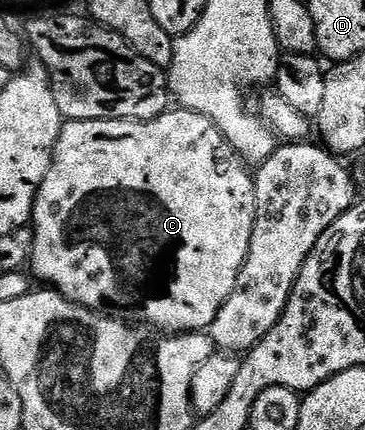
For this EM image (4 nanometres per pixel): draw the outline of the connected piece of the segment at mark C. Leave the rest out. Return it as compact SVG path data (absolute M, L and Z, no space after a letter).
M170 109L165 111L159 117L155 117L151 121L135 121L134 119L75 119L66 122L61 128L57 145L53 148L53 160L47 169L47 177L43 177L43 185L37 190L37 200L33 206L33 217L31 220L31 228L34 235L34 251L31 256L31 266L33 265L32 274L42 279L42 284L48 285L50 288L56 289L65 299L70 299L73 303L77 303L81 307L86 307L92 311L100 311L108 313L110 316L116 317L124 322L134 325L148 327L152 330L162 333L201 333L208 329L215 321L215 317L219 313L219 309L223 309L223 305L227 301L227 297L231 297L231 293L235 289L235 281L239 281L239 273L245 264L247 257L247 249L251 245L251 229L255 225L255 217L257 216L257 202L255 201L255 185L253 184L254 172L247 166L246 160L238 155L237 150L230 145L227 137L223 137L223 133L217 126L213 124L207 117L203 117L194 111L186 111L184 109Z

